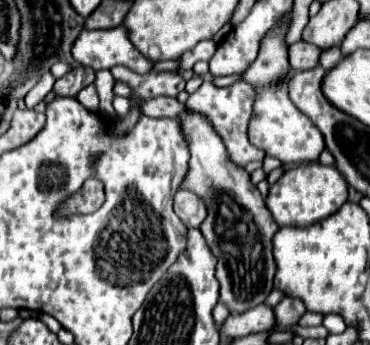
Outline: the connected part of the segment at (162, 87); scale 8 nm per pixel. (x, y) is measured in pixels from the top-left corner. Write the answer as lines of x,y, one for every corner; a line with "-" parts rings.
116,65
110,69
116,81
128,83
136,91
136,99
154,99
160,95
172,95
176,97
180,91
184,91
186,81
176,71
160,71
160,73
148,73
138,75
130,71
124,65

